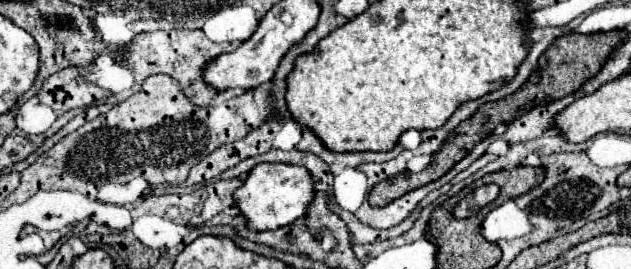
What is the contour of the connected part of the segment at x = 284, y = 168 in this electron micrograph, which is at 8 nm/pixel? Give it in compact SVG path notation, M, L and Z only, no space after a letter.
M256 164L242 182L242 188L234 192L234 204L238 206L240 216L246 218L246 228L264 232L288 226L294 220L304 218L312 196L312 176L306 168L294 164Z

